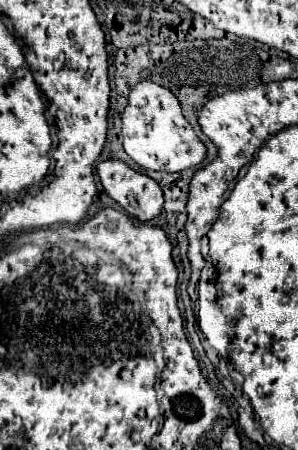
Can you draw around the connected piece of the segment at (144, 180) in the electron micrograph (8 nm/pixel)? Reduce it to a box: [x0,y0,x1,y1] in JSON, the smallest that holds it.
[97,158,163,222]

